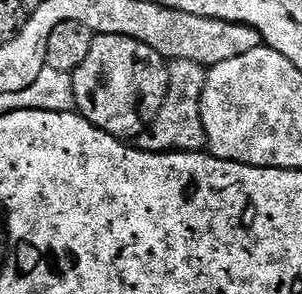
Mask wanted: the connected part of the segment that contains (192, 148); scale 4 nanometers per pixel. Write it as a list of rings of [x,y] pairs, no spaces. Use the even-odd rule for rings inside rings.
[[[188,60],[170,64],[170,81],[164,106],[146,131],[136,138],[137,147],[144,152],[200,152],[207,147],[206,130],[202,121],[202,95],[206,85],[207,69]]]

